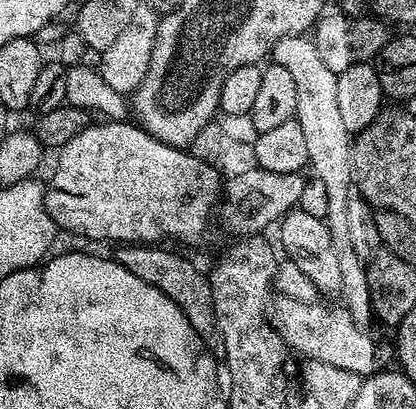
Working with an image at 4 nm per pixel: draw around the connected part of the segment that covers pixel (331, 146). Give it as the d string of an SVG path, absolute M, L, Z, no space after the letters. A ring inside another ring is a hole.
M286 35L278 41L272 51L273 63L287 68L296 83L297 112L295 118L303 129L307 141L308 166L311 175L323 181L328 195L328 216L325 224L331 232L340 262L341 288L339 297L343 306L358 322L365 323L373 315L371 296L369 296L366 266L355 253L348 236L347 200L353 187L353 166L350 151L352 138L344 126L338 109L337 80L324 60L320 59L314 41L307 35Z

